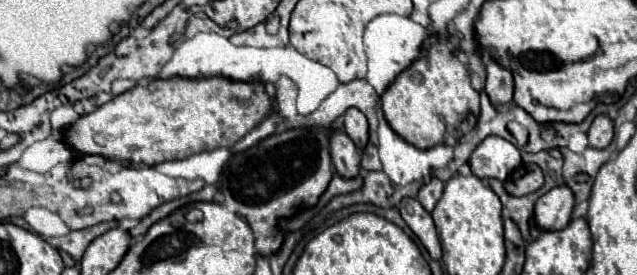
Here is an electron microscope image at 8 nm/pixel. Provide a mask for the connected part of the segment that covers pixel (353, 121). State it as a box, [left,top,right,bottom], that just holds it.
[344,108,368,148]

